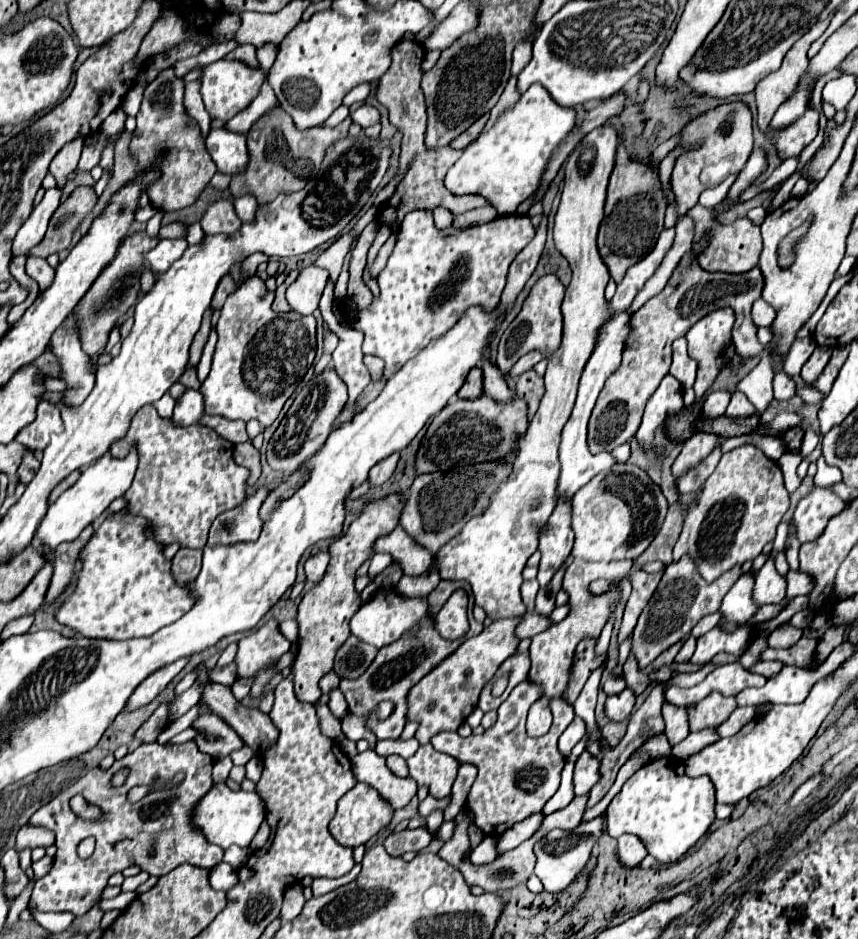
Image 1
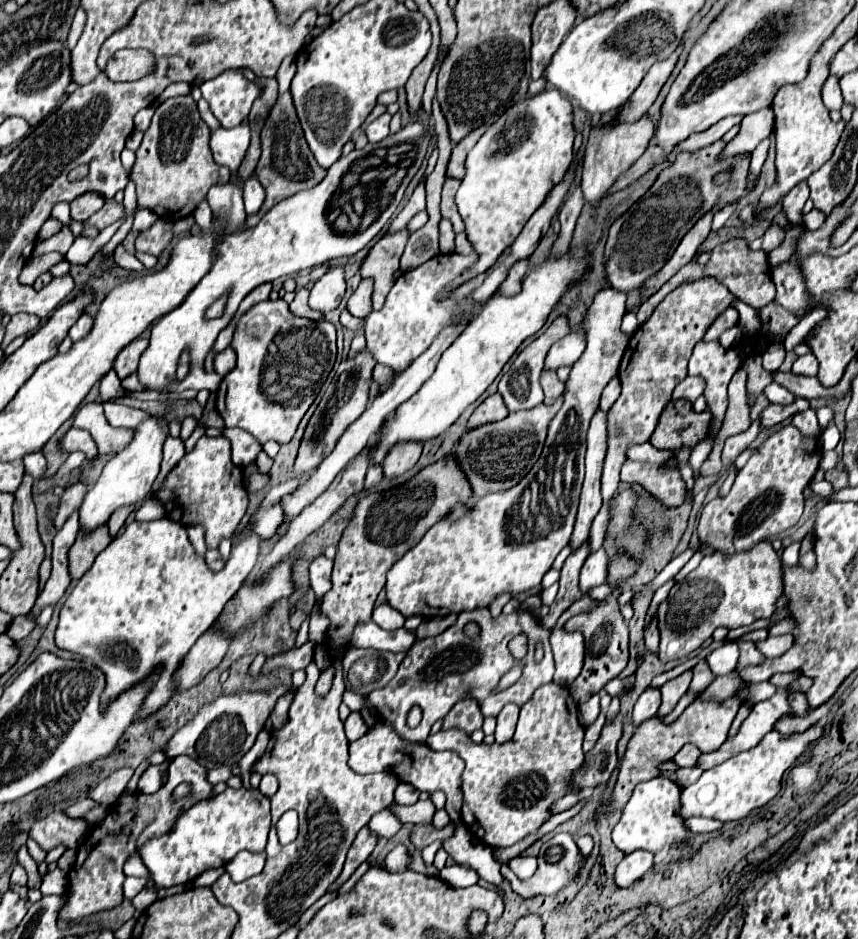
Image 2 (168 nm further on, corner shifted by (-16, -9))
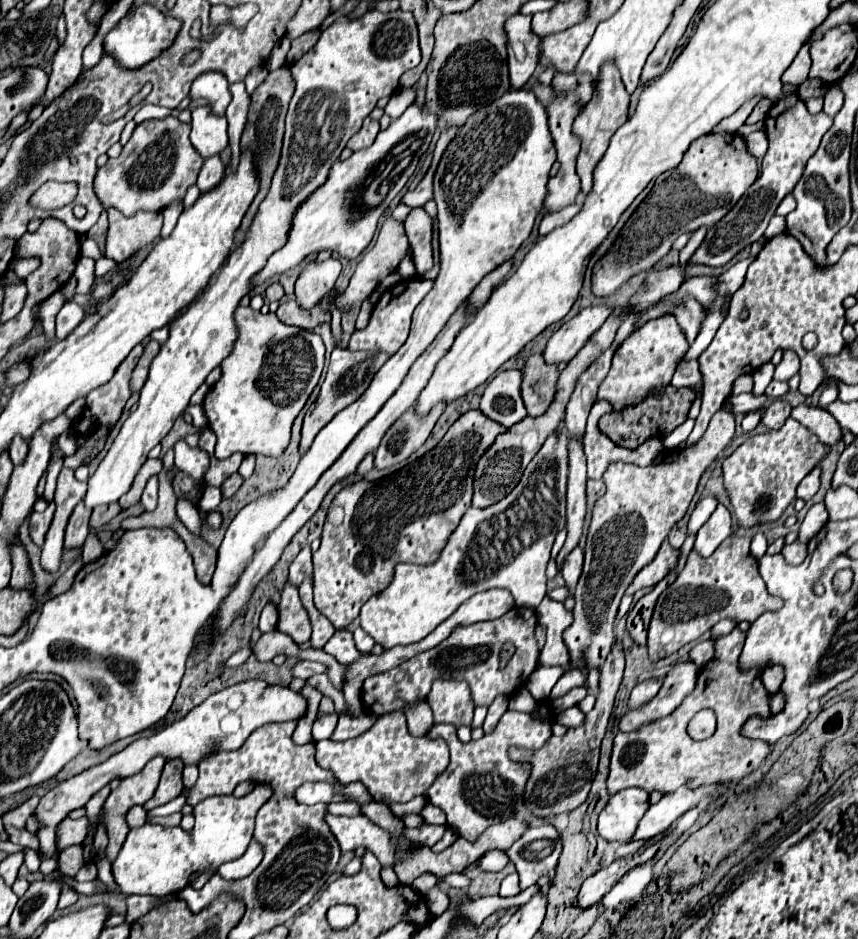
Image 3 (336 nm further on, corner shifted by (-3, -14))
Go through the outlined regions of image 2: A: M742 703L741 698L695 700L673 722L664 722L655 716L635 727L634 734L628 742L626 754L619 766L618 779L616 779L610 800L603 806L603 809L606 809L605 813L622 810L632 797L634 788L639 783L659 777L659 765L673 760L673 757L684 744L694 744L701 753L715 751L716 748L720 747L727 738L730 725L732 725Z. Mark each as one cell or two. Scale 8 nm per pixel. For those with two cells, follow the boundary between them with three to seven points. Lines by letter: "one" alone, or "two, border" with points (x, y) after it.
A: one

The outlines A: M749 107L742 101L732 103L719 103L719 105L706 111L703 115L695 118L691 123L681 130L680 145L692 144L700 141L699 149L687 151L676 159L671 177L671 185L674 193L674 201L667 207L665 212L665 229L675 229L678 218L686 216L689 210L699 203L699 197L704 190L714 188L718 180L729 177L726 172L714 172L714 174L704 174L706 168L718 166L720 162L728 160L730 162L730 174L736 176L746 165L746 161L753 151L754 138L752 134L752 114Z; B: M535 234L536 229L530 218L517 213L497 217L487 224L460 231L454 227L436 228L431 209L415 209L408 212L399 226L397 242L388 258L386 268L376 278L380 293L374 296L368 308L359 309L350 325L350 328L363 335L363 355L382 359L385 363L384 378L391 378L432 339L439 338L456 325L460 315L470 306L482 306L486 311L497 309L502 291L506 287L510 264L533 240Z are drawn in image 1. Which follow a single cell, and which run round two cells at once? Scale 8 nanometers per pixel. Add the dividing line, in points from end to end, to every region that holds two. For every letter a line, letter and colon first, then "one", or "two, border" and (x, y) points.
A: one
B: one

